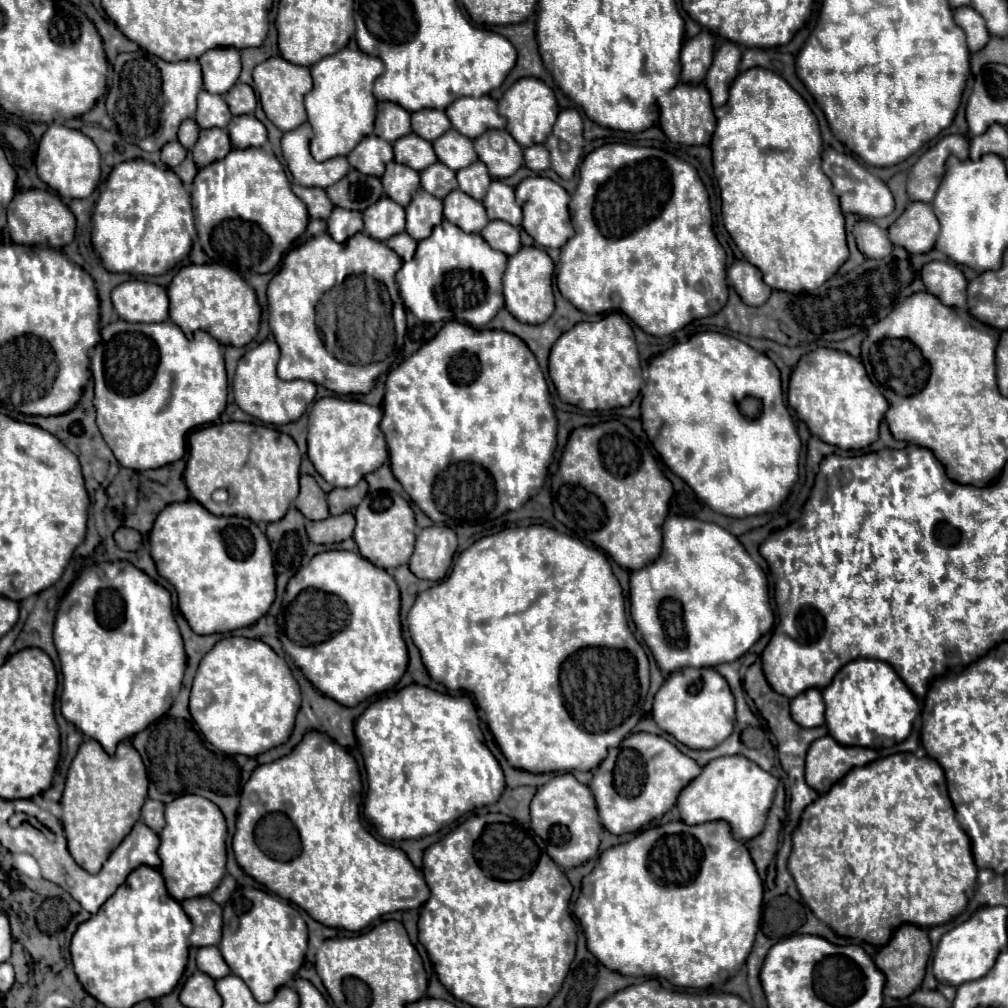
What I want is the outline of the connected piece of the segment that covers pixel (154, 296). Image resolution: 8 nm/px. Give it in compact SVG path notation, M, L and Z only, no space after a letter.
M128 280L112 290L112 302L122 320L164 322L168 320L168 296L158 284Z

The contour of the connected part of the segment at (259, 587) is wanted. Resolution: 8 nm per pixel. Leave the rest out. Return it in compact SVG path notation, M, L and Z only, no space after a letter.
M200 502L168 504L150 530L150 556L178 592L178 608L196 634L232 632L254 624L276 598L274 556L254 520L214 516Z

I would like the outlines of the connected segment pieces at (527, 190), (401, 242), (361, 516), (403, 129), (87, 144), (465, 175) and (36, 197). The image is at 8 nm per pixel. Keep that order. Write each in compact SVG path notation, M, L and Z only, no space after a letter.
M544 176L524 178L516 186L516 202L520 204L524 212L522 226L534 238L536 244L544 248L560 248L574 234L572 224L570 224L570 214L568 214L568 200L570 200L570 194L560 184Z
M402 232L402 234L396 234L396 236L388 238L386 244L406 262L406 260L410 260L414 256L418 242L412 240L412 236L408 236L406 232Z
M374 490L368 492L366 498L360 502L360 506L354 510L356 516L356 530L354 540L358 544L360 554L376 564L378 568L384 568L392 572L394 568L406 564L414 550L414 532L416 532L416 520L410 504L396 492L390 490Z
M378 102L378 112L376 112L376 124L374 124L374 134L394 142L400 136L410 134L410 112L404 110L402 106L394 102Z
M50 124L38 144L36 168L40 180L56 190L58 196L88 198L100 180L100 152L96 144L80 130L72 130L62 124Z
M476 160L470 166L458 170L456 172L456 178L458 178L460 190L466 192L468 196L476 198L476 200L482 200L484 198L484 192L488 190L488 184L492 182L488 170L484 168L484 164L480 160Z
M20 190L6 209L7 226L11 240L25 246L50 246L50 248L64 248L74 238L76 218L70 208L52 192L48 190Z

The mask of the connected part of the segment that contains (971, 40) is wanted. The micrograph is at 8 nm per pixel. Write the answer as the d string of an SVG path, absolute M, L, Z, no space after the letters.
M970 6L956 8L954 16L956 16L956 24L960 24L960 28L964 28L966 32L970 52L978 52L980 48L984 48L984 44L988 44L990 32L984 24L984 18L974 8Z

